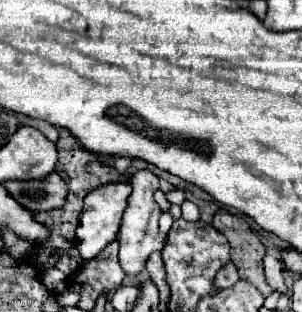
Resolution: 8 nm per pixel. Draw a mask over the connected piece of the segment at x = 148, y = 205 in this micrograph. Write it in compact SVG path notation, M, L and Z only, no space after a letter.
M137 170L133 174L131 186L133 186L133 192L129 196L129 206L123 214L123 222L119 230L119 262L123 272L129 278L141 278L145 274L145 264L149 254L155 250L161 250L165 244L165 234L161 234L157 226L161 208L153 200L153 192L159 188L159 178L151 170Z

